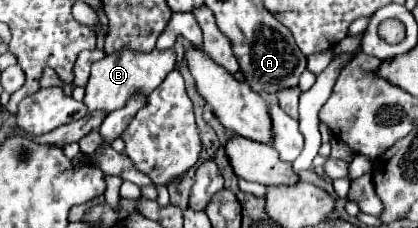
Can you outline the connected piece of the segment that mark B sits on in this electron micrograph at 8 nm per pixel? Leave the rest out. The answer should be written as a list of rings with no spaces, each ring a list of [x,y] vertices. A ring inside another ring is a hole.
[[[154,47],[150,53],[140,53],[136,49],[120,49],[120,53],[110,53],[92,65],[92,75],[86,85],[84,103],[88,111],[96,111],[96,109],[106,113],[116,111],[126,105],[132,93],[138,93],[138,91],[146,95],[152,93],[174,67],[176,67],[174,49],[160,51]]]

